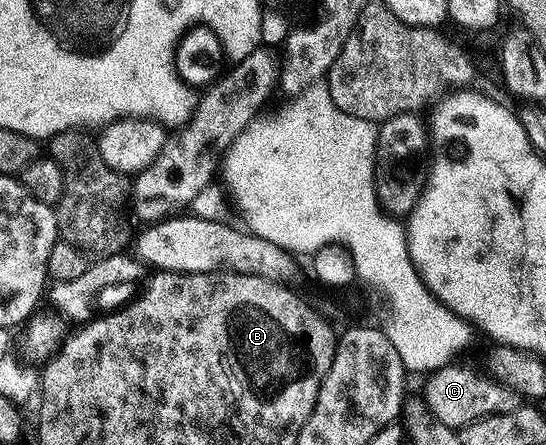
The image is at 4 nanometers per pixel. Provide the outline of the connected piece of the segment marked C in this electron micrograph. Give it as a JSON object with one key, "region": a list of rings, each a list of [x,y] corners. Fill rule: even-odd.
{"region":[[[450,364],[434,370],[424,379],[428,413],[444,426],[460,428],[480,418],[486,418],[489,414],[506,414],[522,405],[522,395],[497,378],[488,373],[480,374],[473,366],[457,365]]]}

